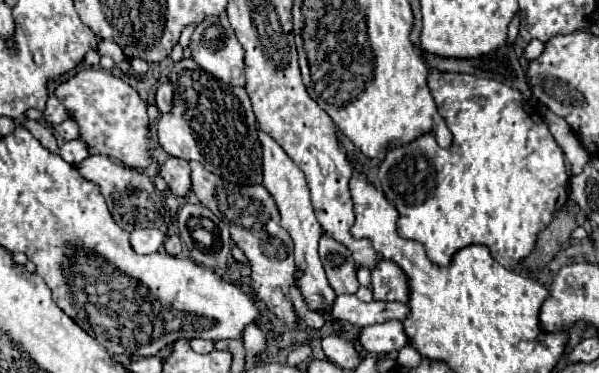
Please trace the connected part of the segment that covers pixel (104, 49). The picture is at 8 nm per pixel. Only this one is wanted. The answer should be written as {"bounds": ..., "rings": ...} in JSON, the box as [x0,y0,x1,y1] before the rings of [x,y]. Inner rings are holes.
{"bounds":[97,41,125,63],"rings":[[[101,41],[99,47],[97,47],[97,51],[99,51],[99,55],[109,55],[115,63],[121,63],[125,59],[121,47],[115,41]]]}

